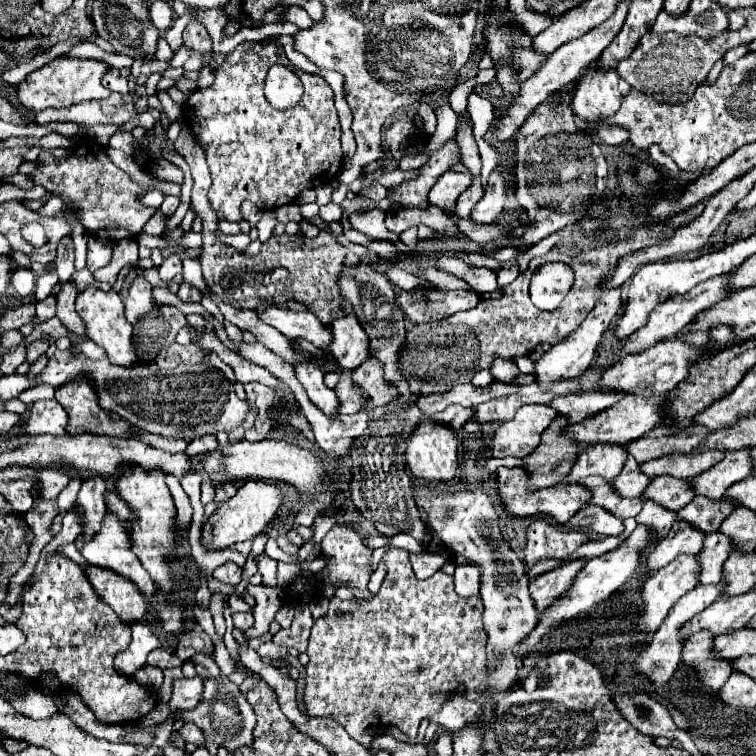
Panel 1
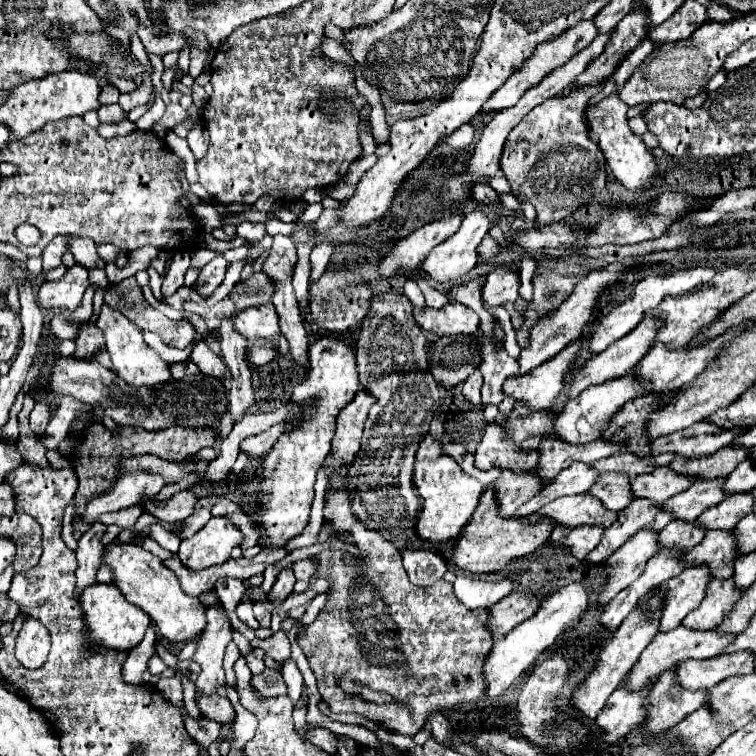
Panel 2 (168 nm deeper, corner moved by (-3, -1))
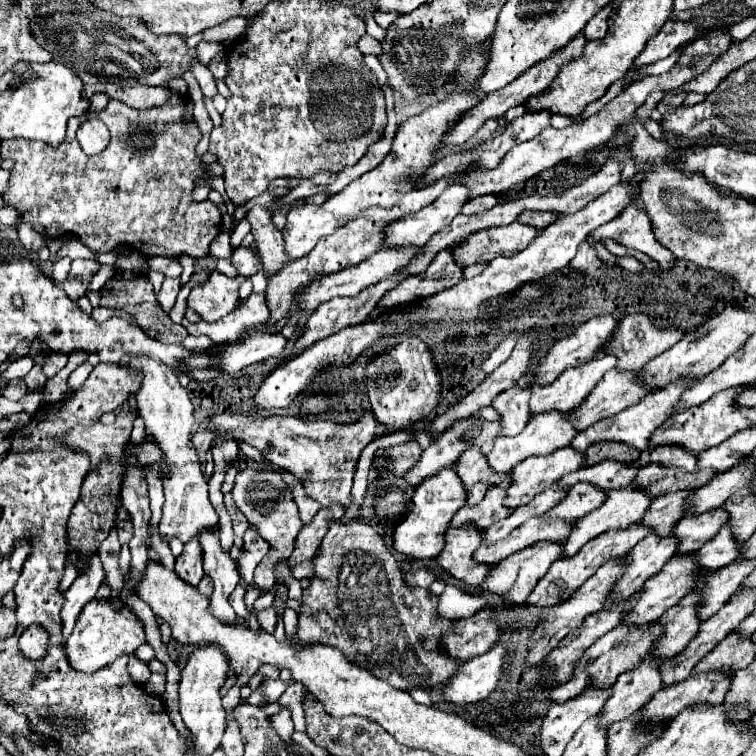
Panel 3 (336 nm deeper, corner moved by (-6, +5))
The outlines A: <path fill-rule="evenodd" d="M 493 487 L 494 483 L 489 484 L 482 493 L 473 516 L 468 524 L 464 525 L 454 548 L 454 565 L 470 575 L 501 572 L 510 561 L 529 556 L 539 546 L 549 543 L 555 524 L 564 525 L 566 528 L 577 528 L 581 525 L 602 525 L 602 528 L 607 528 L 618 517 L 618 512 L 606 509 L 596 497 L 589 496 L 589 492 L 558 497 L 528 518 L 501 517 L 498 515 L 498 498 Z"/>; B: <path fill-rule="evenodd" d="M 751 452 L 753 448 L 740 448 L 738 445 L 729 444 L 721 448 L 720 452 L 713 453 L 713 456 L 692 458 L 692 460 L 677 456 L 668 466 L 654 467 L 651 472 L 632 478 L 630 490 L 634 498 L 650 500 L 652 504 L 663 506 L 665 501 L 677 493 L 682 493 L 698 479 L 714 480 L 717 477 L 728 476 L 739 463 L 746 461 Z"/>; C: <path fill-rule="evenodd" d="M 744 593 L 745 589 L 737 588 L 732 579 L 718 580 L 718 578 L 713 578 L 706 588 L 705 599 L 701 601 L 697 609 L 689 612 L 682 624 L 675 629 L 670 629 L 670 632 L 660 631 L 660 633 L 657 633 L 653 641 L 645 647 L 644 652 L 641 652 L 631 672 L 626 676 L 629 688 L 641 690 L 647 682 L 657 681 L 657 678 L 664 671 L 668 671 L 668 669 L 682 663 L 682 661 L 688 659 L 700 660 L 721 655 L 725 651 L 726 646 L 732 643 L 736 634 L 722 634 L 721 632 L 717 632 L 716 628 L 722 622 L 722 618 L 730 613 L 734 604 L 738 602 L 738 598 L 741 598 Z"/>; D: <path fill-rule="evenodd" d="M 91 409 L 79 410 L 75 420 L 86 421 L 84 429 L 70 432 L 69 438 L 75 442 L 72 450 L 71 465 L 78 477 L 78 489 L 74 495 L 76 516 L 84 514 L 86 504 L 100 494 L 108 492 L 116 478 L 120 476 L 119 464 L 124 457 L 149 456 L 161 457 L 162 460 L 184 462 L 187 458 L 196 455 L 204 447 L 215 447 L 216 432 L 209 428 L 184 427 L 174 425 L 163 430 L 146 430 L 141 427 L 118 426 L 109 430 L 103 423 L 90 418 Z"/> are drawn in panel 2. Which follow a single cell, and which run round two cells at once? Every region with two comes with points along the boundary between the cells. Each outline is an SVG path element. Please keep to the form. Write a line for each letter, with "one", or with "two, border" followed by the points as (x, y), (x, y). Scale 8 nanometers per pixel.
A: two, border (528, 518), (531, 523), (542, 517), (551, 519), (555, 523)
B: two, border (667, 466), (683, 475), (695, 475), (699, 478)
C: two, border (682, 623), (685, 627), (715, 629)
D: one

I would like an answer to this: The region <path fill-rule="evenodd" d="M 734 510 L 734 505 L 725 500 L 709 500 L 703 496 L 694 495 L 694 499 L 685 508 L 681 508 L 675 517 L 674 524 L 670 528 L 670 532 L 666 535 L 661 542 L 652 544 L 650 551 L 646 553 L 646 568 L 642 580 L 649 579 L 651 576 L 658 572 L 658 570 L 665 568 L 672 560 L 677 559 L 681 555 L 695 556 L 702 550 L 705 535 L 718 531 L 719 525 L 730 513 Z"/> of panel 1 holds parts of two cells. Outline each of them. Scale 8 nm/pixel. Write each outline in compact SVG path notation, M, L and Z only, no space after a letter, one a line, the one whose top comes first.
M694 495L694 499L685 508L681 508L675 521L685 523L703 535L718 531L719 525L734 510L734 505L725 500L709 500L703 496Z
M674 521L670 532L661 542L652 544L646 553L646 568L642 580L649 579L681 555L695 556L702 550L705 535L685 523Z

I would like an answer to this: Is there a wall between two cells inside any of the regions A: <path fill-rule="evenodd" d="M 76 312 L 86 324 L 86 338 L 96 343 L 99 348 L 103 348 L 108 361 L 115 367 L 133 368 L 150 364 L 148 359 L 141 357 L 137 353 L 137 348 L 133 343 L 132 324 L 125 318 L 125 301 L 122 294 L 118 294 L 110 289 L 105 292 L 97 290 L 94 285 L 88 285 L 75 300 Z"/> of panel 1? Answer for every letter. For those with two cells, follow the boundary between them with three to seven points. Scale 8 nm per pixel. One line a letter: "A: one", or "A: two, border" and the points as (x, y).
A: one

